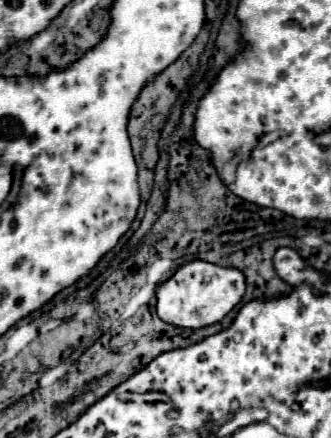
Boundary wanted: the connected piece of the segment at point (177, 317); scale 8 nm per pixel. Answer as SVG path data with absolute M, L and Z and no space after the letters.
M188 261L176 269L176 273L156 287L156 311L158 317L170 325L184 329L200 329L218 323L228 311L232 311L244 295L244 275L238 269L226 269L208 261Z

